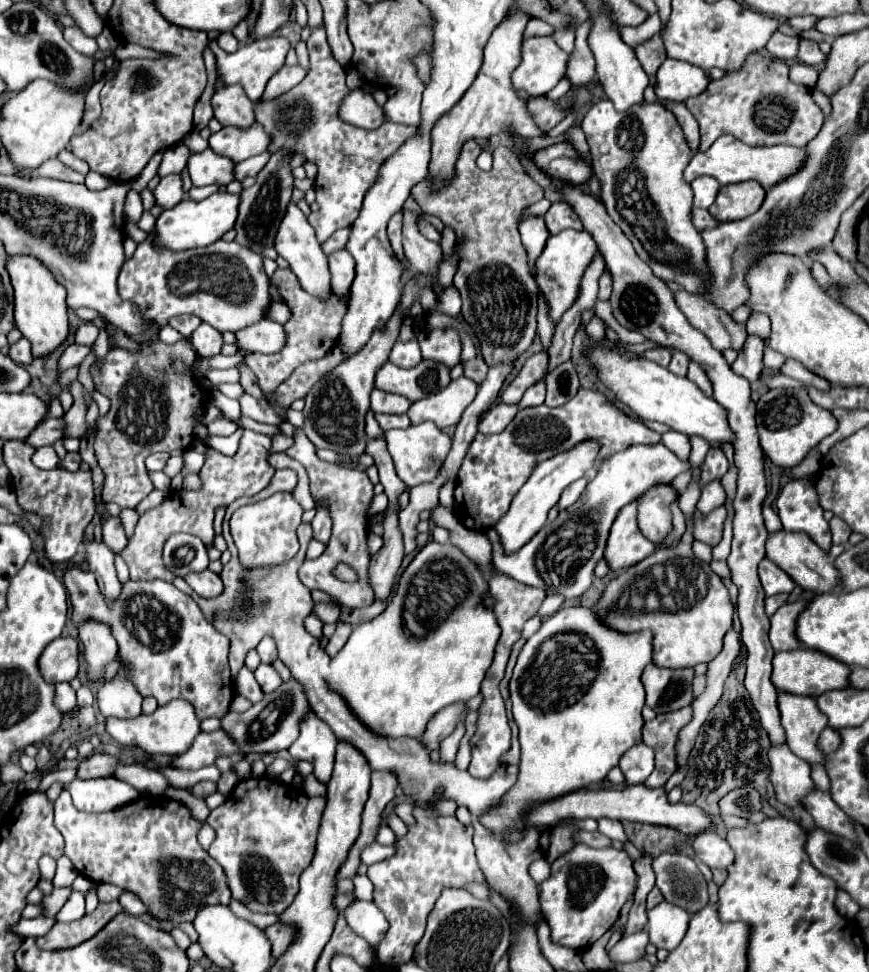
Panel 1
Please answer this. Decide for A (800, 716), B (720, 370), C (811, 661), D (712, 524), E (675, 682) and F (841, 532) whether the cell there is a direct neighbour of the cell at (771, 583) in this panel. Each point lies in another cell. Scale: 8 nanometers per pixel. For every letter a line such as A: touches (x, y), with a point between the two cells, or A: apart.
A: apart
B: touches (759, 578)
C: apart
D: apart
E: apart
F: apart

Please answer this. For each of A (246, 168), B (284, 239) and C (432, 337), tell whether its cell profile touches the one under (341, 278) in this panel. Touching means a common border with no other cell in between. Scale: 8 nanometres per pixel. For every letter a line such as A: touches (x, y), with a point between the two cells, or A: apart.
A: apart
B: touches (329, 272)
C: apart

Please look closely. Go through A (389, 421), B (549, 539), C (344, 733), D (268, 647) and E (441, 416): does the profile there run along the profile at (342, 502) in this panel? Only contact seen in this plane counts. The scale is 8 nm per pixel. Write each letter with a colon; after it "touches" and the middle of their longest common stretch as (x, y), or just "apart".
A: apart
B: apart
C: touches (300, 579)
D: apart
E: apart

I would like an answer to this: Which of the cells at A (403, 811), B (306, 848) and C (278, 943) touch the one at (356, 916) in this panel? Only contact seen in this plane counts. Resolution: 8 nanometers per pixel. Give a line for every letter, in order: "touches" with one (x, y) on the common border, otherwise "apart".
A: apart
B: apart
C: apart

